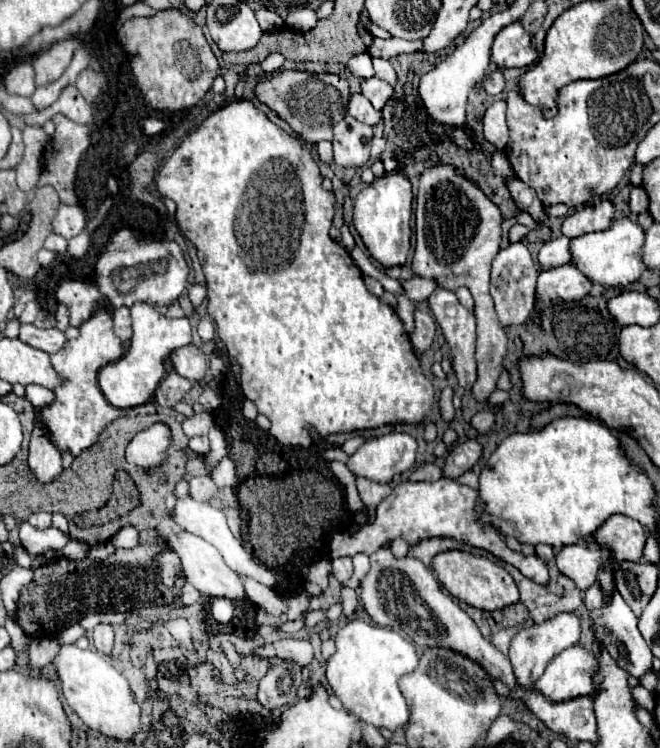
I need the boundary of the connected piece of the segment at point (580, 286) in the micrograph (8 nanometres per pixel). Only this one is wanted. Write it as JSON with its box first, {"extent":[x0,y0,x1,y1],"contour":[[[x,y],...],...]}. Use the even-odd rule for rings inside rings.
{"extent":[535,264,591,314],"contour":[[[565,264],[553,270],[539,272],[537,288],[535,288],[535,312],[541,314],[543,310],[551,308],[559,302],[581,300],[591,290],[589,278],[585,278],[573,264]]]}

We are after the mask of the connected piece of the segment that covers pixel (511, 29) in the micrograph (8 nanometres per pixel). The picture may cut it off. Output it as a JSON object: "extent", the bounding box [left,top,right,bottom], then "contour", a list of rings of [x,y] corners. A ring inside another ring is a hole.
{"extent":[491,22,537,68],"contour":[[[513,22],[497,34],[491,54],[499,68],[525,68],[537,60],[533,36],[521,22]]]}

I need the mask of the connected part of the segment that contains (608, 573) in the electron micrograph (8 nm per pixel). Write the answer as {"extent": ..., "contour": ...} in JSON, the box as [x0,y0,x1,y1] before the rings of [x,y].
{"extent":[597,570,615,602],"contour":[[[599,570],[597,572],[597,584],[603,590],[603,598],[605,602],[609,602],[611,594],[615,592],[615,582],[613,582],[613,570]]]}

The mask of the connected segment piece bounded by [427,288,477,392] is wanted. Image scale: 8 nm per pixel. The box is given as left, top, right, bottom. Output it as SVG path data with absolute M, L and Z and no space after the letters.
M437 288L429 298L427 298L429 310L433 312L449 348L451 348L451 356L453 356L453 370L457 374L459 386L465 388L467 392L473 388L475 380L477 380L477 368L475 368L475 316L473 312L465 310L461 306L461 302L457 300L455 292L449 290L441 290Z

